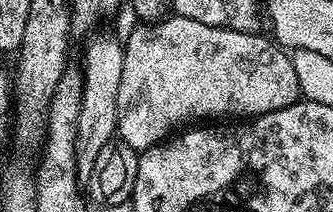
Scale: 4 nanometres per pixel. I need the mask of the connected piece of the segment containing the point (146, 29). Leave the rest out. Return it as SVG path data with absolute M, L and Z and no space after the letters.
M175 16L165 17L163 20L140 24L140 27L129 36L128 42L123 43L124 59L122 60L122 84L118 84L118 114L116 116L116 129L119 141L132 146L137 152L149 150L157 142L163 142L173 132L179 131L185 124L195 123L197 120L216 120L219 114L240 114L236 116L259 116L269 114L278 108L286 108L294 104L301 97L298 77L295 72L289 51L281 48L271 37L263 38L260 32L247 34L226 28L214 28L206 24L198 24L198 20L186 20Z

